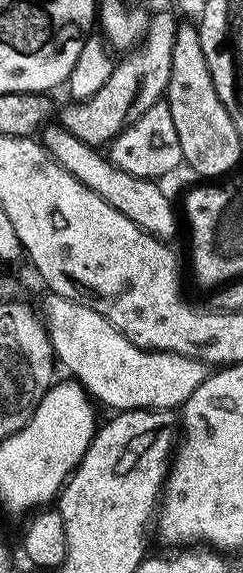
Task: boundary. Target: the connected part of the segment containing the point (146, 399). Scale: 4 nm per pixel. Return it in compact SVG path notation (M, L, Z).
M49 293L46 301L39 308L40 316L49 342L53 348L53 356L66 369L68 376L84 387L94 402L106 405L109 411L126 409L171 409L176 410L185 404L186 399L203 383L207 376L207 367L202 361L184 357L178 353L154 353L152 349L141 349L131 343L120 333L99 311L91 311L78 301L61 297L57 293Z

